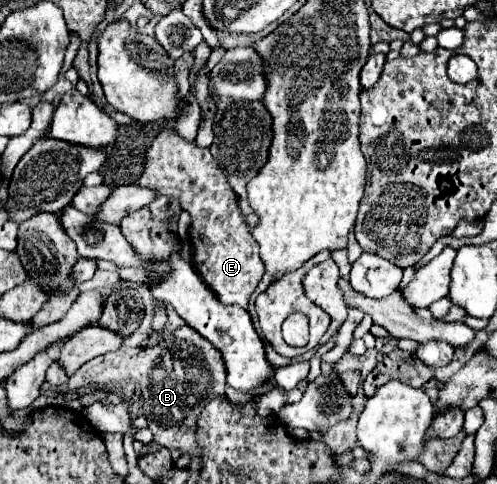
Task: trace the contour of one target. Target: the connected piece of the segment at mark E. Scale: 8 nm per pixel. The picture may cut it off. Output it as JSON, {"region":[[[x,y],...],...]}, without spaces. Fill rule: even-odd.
{"region":[[[174,120],[162,122],[162,130],[146,152],[146,166],[138,184],[180,200],[182,208],[192,216],[190,244],[194,268],[222,304],[238,304],[246,308],[264,274],[264,262],[260,260],[258,244],[240,214],[238,200],[228,184],[228,178],[218,168],[218,162],[212,158],[210,150],[198,148],[196,142],[186,142],[180,138],[172,130],[172,124]]]}

